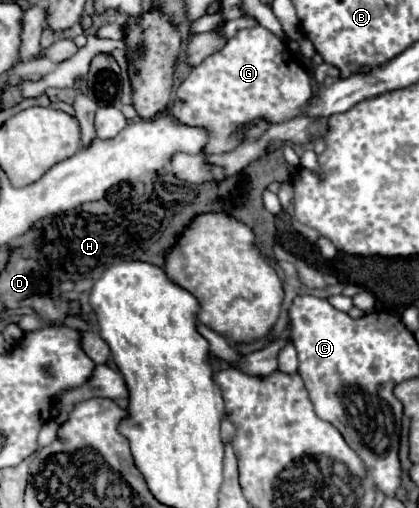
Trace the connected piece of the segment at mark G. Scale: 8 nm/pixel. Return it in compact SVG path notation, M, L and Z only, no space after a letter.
M254 25L248 29L240 29L218 53L210 55L198 67L190 71L190 75L182 81L176 93L176 101L170 107L170 113L186 125L206 127L210 131L210 143L204 153L226 153L238 147L242 141L240 137L232 137L232 131L246 121L256 117L268 117L272 123L282 123L296 117L298 109L310 99L312 95L312 81L308 73L290 57L284 41L272 35L262 25Z

